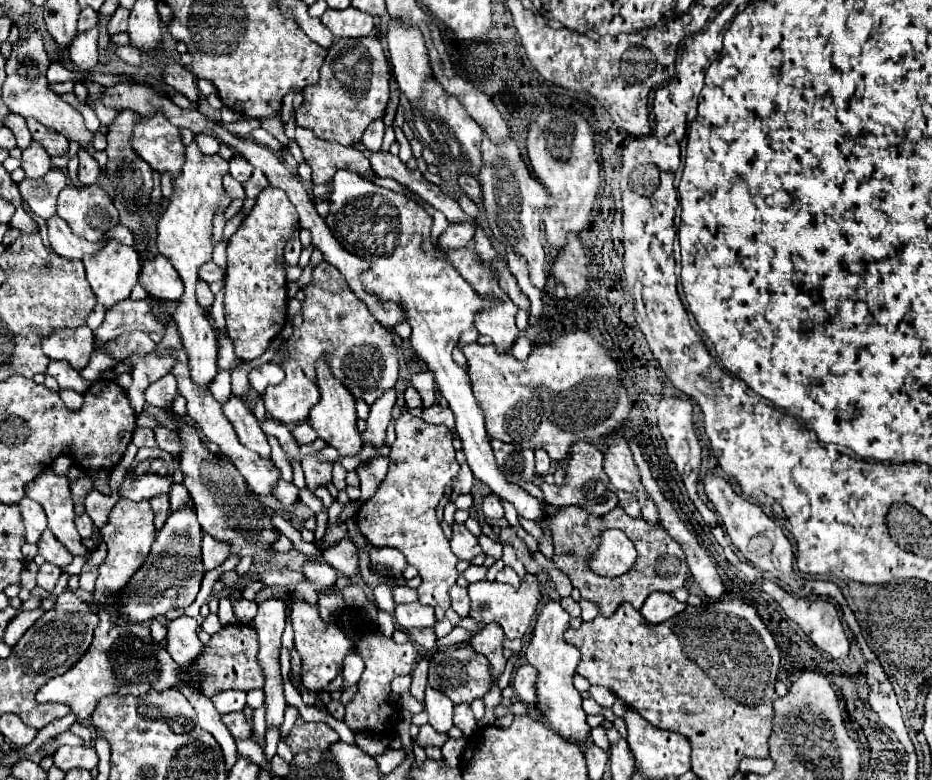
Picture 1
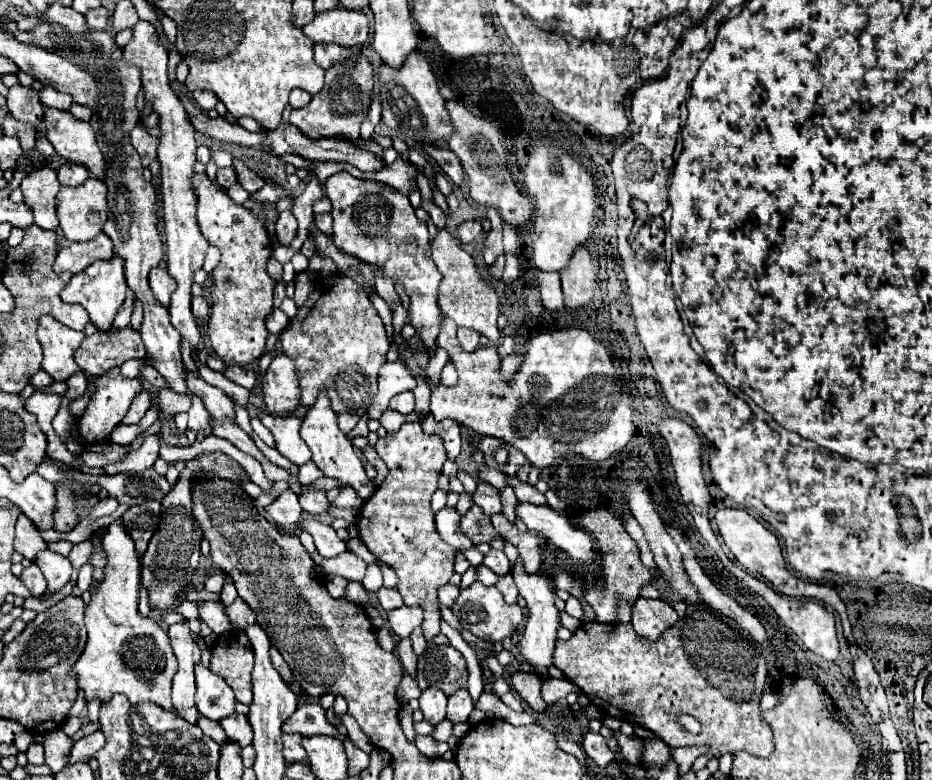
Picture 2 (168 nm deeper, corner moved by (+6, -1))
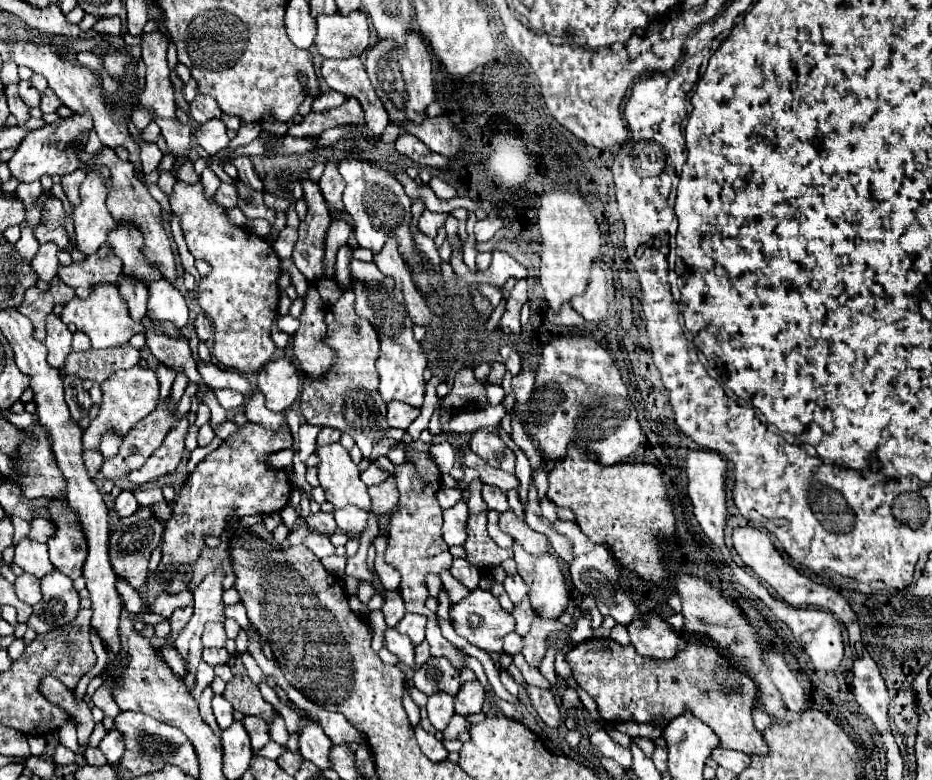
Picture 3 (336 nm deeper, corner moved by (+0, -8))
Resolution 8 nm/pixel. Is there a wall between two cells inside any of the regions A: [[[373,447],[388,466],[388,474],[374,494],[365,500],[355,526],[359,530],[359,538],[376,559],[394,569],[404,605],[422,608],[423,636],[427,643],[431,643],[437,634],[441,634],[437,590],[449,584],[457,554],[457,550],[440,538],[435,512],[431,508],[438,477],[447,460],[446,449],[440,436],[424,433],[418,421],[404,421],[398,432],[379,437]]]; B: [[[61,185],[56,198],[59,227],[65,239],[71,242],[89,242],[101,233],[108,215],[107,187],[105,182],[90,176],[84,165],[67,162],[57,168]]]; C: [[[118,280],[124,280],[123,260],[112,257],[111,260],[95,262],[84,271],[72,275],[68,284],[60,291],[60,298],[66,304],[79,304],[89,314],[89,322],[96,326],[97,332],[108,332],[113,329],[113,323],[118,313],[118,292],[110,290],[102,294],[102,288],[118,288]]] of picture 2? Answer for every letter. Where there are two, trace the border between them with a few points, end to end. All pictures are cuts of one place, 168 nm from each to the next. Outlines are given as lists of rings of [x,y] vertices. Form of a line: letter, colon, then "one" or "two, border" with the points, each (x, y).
A: one
B: two, border (89, 175), (78, 185), (61, 187)
C: one

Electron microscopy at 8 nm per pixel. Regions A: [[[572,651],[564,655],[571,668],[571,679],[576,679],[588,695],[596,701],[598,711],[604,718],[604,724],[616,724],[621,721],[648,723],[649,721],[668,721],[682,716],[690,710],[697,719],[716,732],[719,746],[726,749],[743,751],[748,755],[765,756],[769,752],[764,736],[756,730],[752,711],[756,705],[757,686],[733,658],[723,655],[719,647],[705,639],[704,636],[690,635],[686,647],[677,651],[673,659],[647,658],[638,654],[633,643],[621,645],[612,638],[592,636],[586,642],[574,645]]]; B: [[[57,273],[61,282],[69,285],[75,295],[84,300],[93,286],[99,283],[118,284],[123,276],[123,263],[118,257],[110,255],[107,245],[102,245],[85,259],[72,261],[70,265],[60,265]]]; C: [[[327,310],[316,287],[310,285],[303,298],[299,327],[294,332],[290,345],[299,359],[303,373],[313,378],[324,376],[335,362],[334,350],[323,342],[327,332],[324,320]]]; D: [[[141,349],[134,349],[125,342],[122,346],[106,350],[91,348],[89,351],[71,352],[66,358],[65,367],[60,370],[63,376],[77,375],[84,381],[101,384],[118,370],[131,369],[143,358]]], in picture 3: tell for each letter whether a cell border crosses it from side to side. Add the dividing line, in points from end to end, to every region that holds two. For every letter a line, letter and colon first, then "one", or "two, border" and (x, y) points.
A: one
B: one
C: one
D: one

